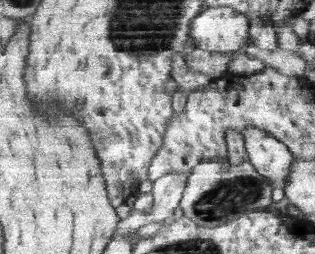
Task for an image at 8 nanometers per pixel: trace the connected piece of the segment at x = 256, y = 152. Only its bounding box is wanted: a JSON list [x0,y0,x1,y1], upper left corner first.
[243,126,296,188]

